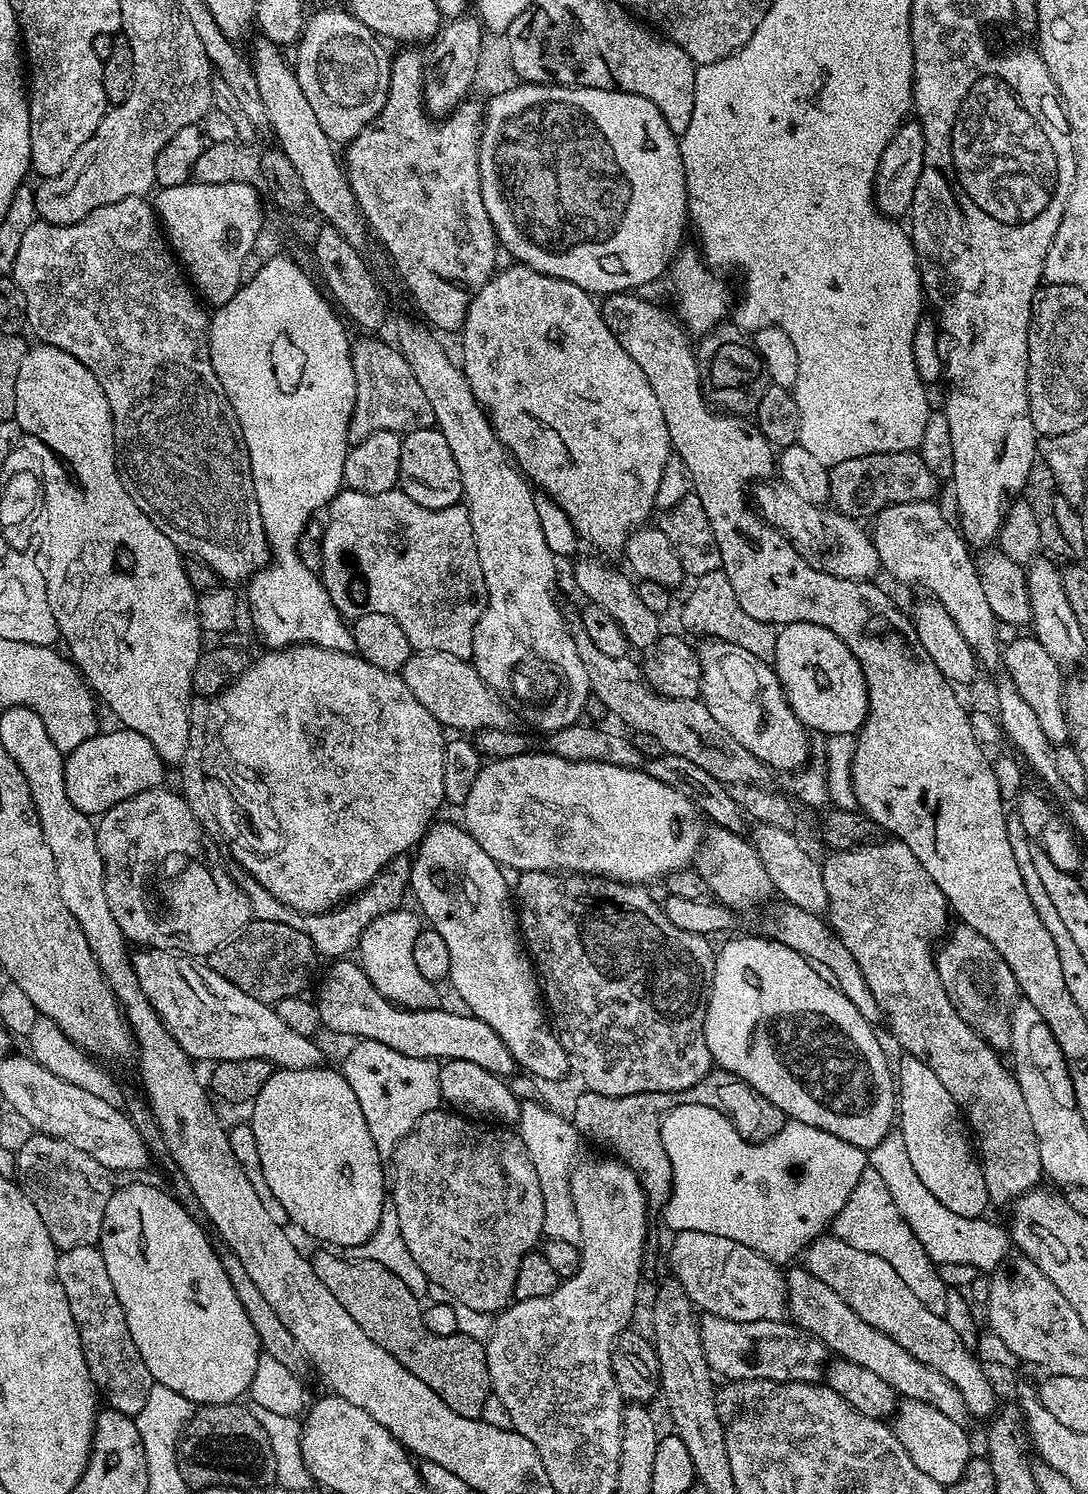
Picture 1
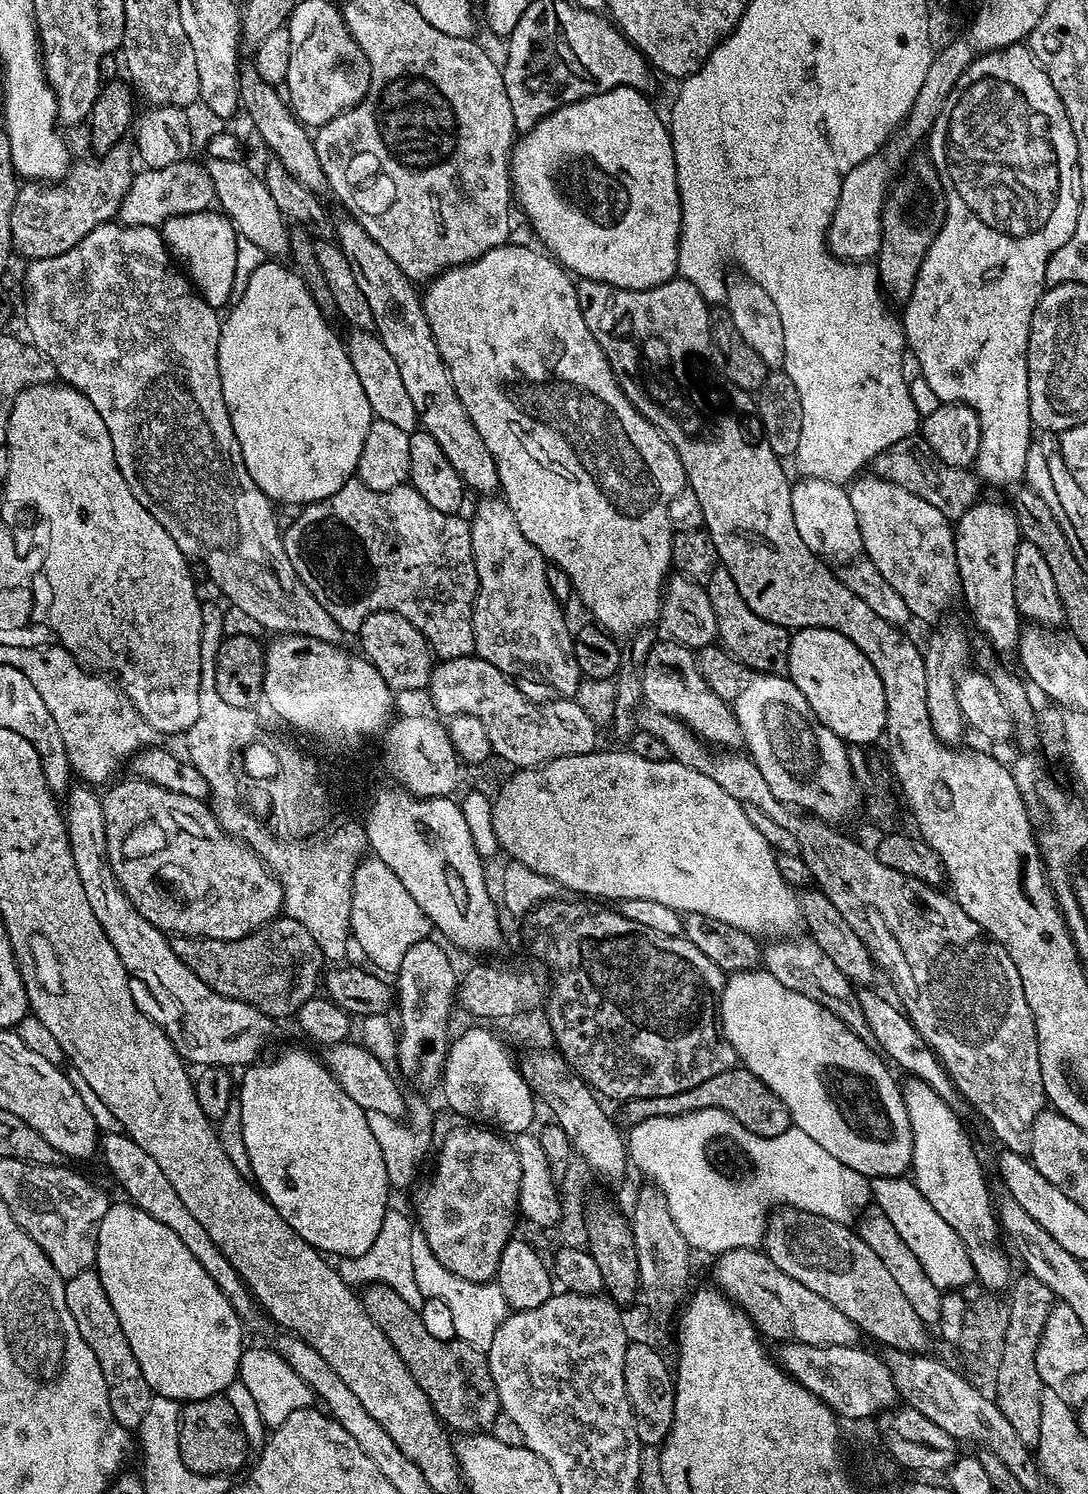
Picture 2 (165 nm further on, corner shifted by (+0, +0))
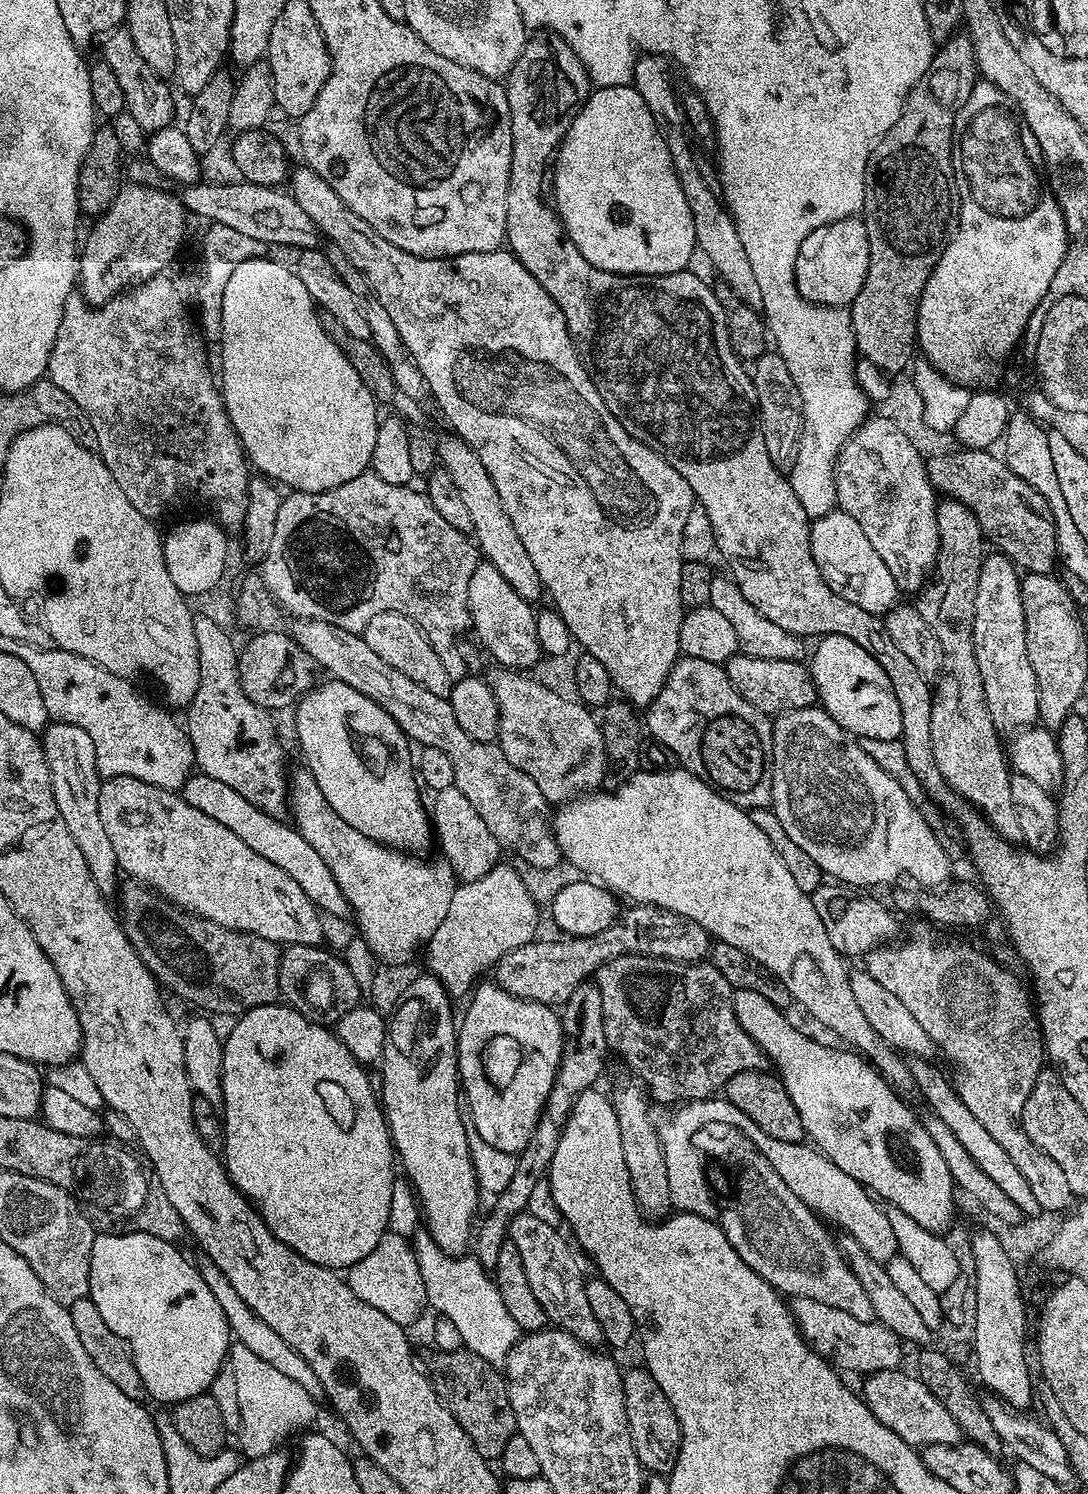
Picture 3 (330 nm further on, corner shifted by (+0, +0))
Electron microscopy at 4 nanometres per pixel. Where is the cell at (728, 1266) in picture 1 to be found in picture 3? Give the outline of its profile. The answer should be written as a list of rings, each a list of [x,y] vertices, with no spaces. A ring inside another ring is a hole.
[[[805,1296],[795,1297],[790,1307],[804,1340],[833,1368],[845,1373],[856,1372],[862,1374],[861,1376],[868,1376],[884,1369],[897,1369],[901,1365],[899,1362],[904,1348],[903,1341],[880,1321],[859,1321],[846,1310],[826,1306],[826,1302],[814,1302],[814,1298]]]

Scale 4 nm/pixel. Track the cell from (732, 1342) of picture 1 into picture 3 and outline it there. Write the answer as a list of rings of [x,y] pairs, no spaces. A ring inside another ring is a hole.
[[[895,1368],[884,1369],[881,1372],[873,1372],[863,1381],[865,1384],[862,1399],[874,1414],[874,1418],[878,1418],[882,1426],[894,1430],[894,1434],[898,1434],[902,1442],[911,1444],[917,1450],[923,1450],[930,1444],[961,1443],[958,1422],[950,1418],[946,1406],[942,1406],[942,1402],[934,1398],[930,1390],[926,1390],[919,1375],[902,1371]]]

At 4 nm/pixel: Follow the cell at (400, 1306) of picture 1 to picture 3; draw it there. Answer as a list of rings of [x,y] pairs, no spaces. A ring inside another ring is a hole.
[[[467,1350],[457,1352],[433,1351],[426,1364],[426,1375],[432,1382],[432,1389],[448,1408],[448,1413],[466,1430],[470,1442],[489,1462],[499,1461],[506,1442],[517,1435],[514,1410],[508,1397],[508,1381],[501,1369],[486,1362],[478,1354]]]

